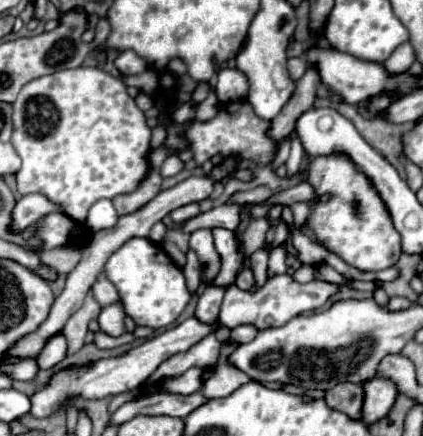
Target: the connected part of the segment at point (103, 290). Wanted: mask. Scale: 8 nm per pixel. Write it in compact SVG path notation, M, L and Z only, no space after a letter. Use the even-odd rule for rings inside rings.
M103 273L99 275L99 279L95 281L95 285L93 285L91 291L93 291L95 301L97 301L101 307L107 307L107 305L113 305L113 303L121 303L115 285L113 285Z

